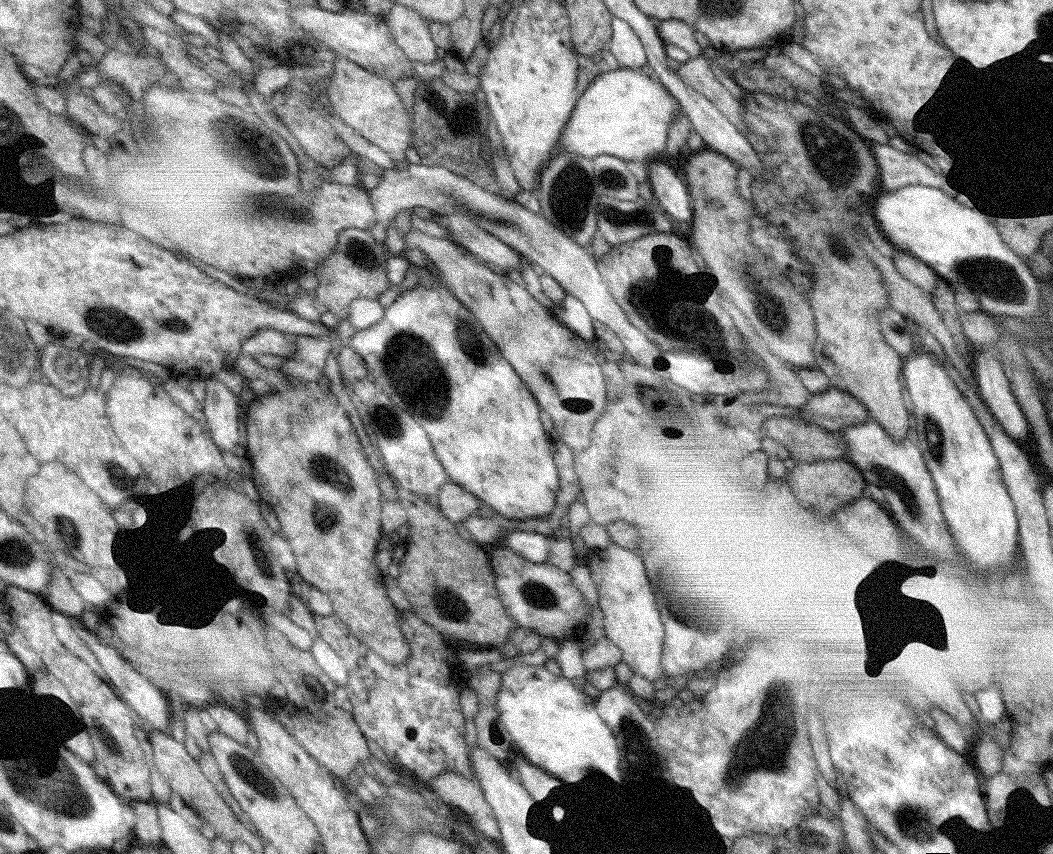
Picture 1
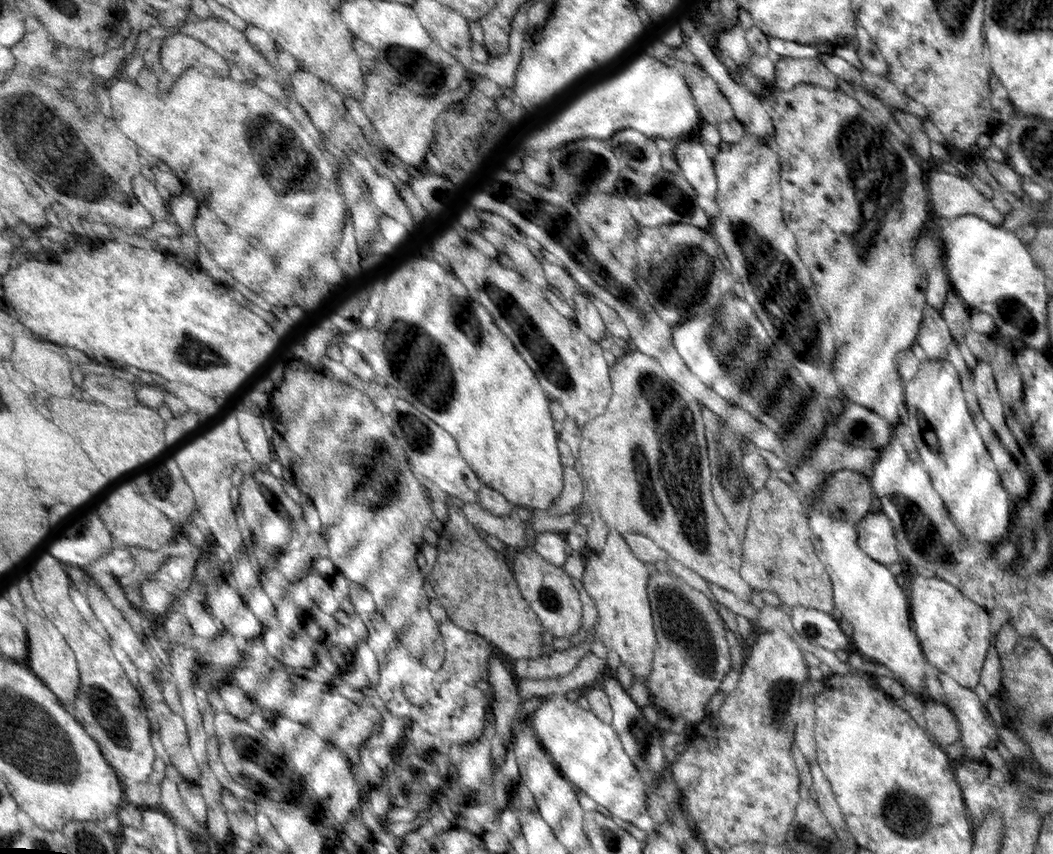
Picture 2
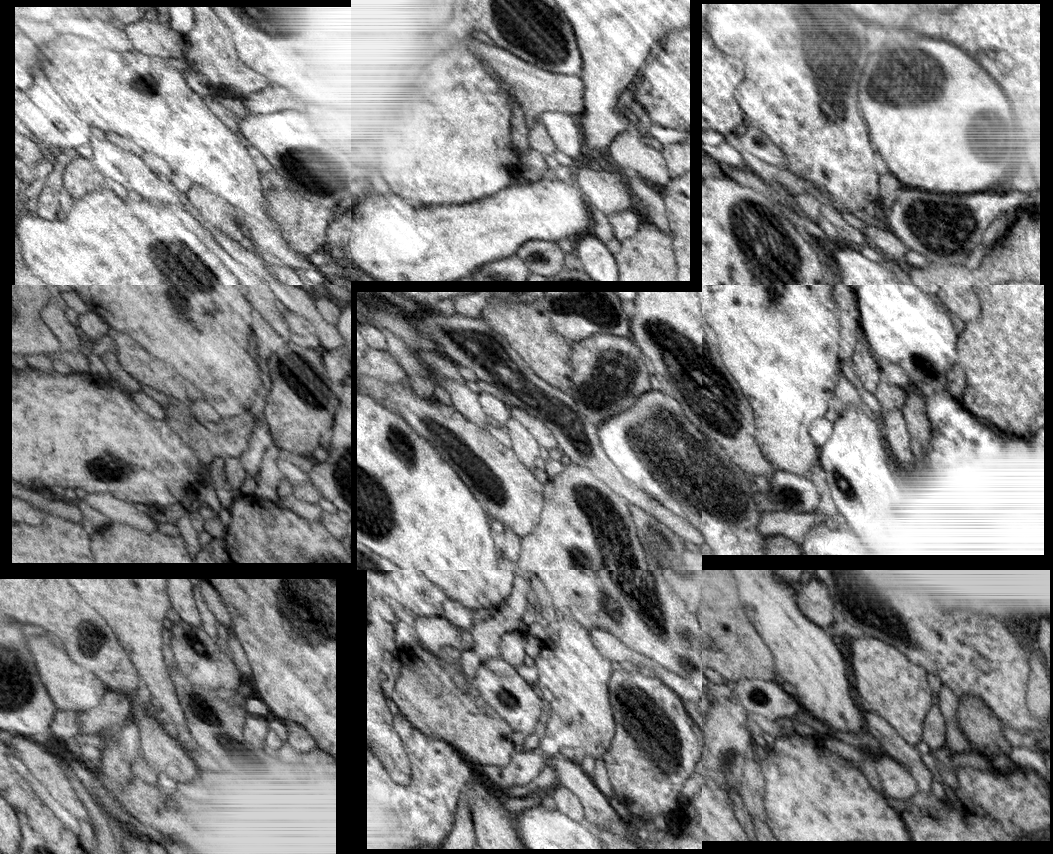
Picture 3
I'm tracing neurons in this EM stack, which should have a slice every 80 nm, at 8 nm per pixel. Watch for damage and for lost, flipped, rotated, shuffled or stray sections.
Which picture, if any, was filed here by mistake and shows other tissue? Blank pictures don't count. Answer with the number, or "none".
none

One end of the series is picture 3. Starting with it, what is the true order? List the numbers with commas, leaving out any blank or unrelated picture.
3, 2, 1

